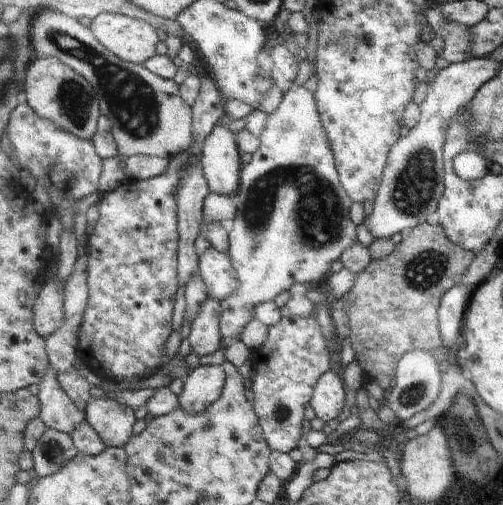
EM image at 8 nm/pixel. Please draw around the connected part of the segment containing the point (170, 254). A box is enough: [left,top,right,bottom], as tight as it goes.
[79,74,226,390]

